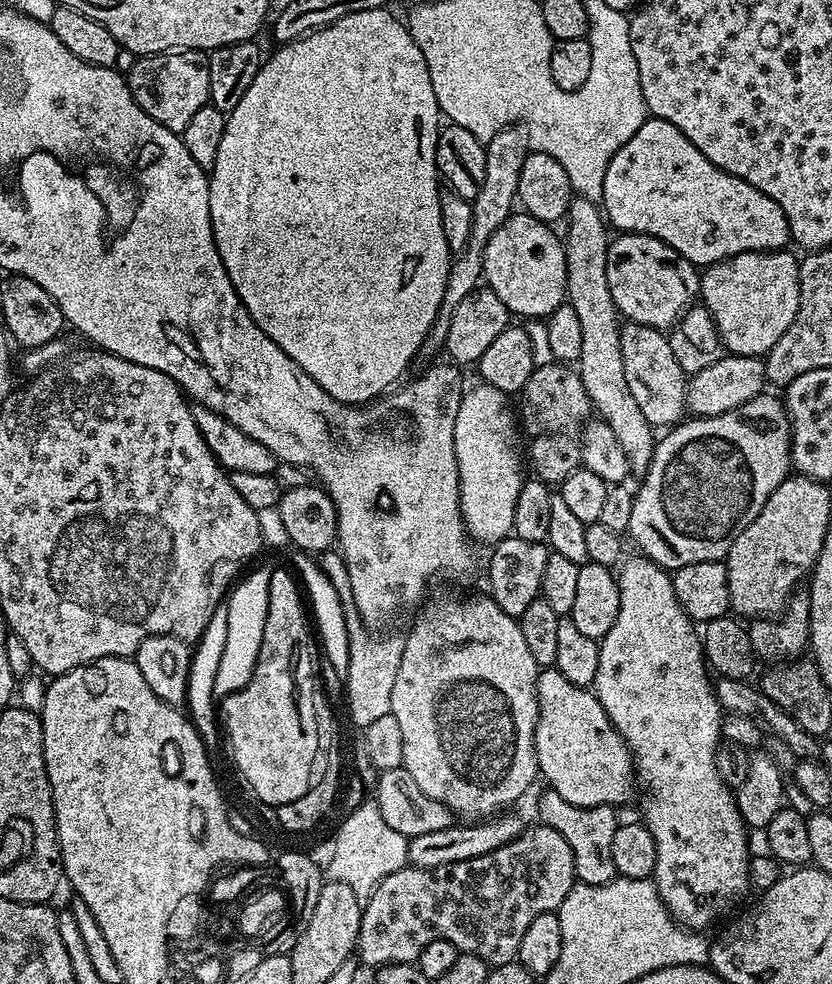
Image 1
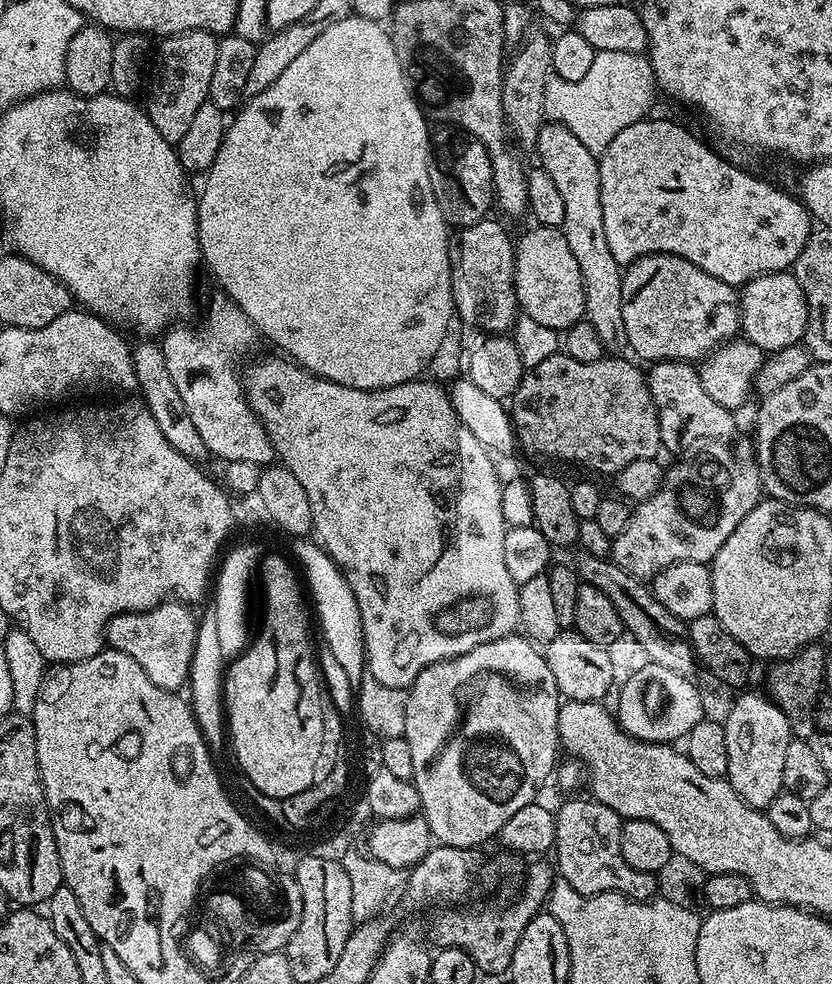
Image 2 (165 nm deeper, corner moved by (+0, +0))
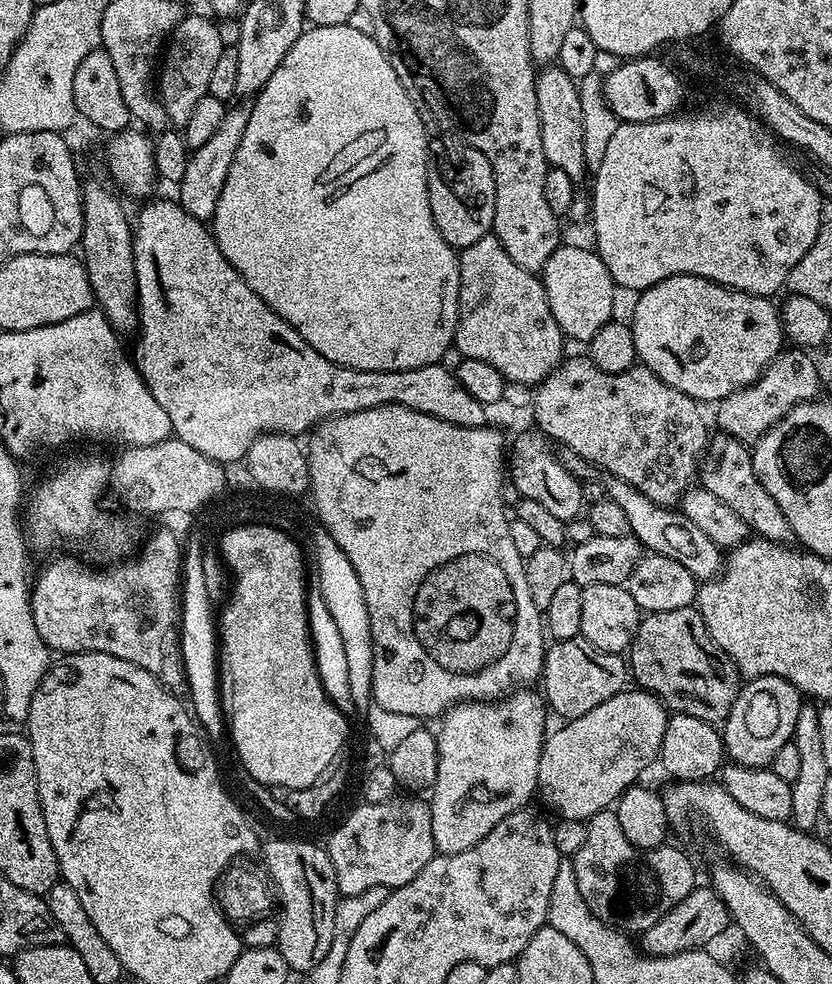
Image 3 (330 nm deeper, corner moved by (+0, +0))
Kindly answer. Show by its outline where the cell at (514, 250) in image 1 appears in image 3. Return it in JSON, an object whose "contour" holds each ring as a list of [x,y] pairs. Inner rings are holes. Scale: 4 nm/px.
{"contour":[[[561,243],[546,258],[542,269],[542,283],[546,290],[546,302],[550,302],[550,314],[569,341],[587,342],[613,319],[612,307],[616,304],[618,289],[606,270],[606,262],[591,247],[579,248],[576,244]]]}

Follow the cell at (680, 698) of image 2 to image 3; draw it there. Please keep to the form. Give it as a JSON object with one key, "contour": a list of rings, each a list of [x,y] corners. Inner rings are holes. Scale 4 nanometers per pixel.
{"contour":[[[626,688],[581,718],[567,721],[560,730],[547,735],[539,756],[537,789],[546,796],[556,816],[570,821],[587,821],[593,814],[605,811],[621,793],[659,757],[662,734],[666,730],[668,712],[656,696],[641,688]]]}

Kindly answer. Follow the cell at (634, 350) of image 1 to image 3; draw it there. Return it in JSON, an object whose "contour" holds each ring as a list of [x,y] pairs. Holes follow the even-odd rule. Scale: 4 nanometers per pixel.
{"contour":[[[713,435],[706,449],[698,480],[703,488],[714,494],[714,498],[726,502],[726,506],[730,506],[730,510],[734,510],[734,514],[738,514],[738,518],[742,518],[742,522],[746,522],[746,526],[759,539],[786,545],[795,541],[796,535],[794,530],[790,530],[790,522],[786,522],[786,514],[782,514],[778,502],[770,498],[754,470],[752,454],[747,443],[732,436]]]}

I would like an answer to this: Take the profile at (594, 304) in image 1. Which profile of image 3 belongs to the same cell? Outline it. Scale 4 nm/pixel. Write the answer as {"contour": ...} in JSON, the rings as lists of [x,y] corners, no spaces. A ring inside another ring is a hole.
{"contour":[[[544,66],[536,74],[536,93],[538,94],[538,122],[542,126],[542,154],[546,154],[549,165],[561,168],[570,176],[572,181],[580,182],[583,176],[589,175],[586,166],[586,150],[582,146],[582,102],[577,81],[566,74],[558,66]]]}

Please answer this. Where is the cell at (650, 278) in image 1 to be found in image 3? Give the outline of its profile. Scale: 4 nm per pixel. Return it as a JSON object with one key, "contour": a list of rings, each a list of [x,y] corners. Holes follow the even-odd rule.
{"contour":[[[671,276],[644,289],[635,300],[630,327],[637,361],[662,378],[662,382],[697,402],[719,402],[731,392],[754,383],[786,344],[780,313],[769,297],[738,292],[701,276]]]}

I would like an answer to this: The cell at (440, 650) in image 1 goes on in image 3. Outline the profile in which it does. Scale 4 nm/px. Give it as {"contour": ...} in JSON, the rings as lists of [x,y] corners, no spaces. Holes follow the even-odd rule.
{"contour":[[[516,690],[495,702],[465,702],[454,704],[443,713],[440,729],[435,729],[438,774],[430,789],[433,818],[433,840],[436,852],[447,854],[470,850],[502,818],[521,811],[532,795],[536,796],[539,756],[546,739],[544,712],[546,701],[539,691]]]}

